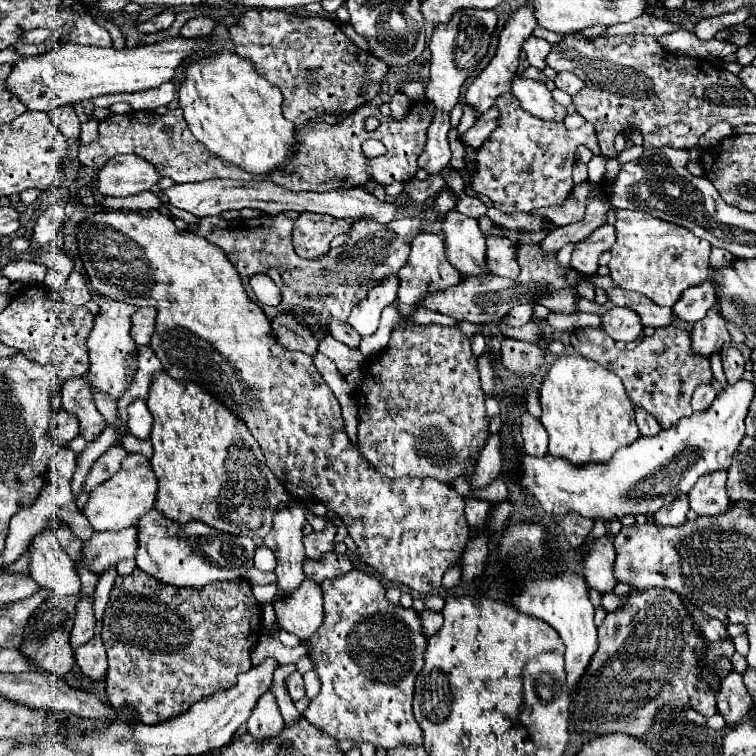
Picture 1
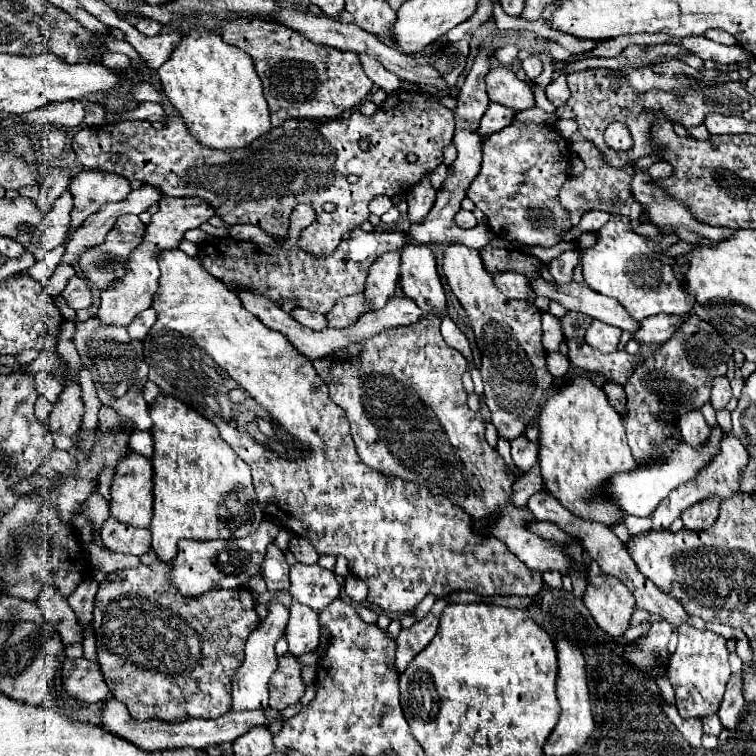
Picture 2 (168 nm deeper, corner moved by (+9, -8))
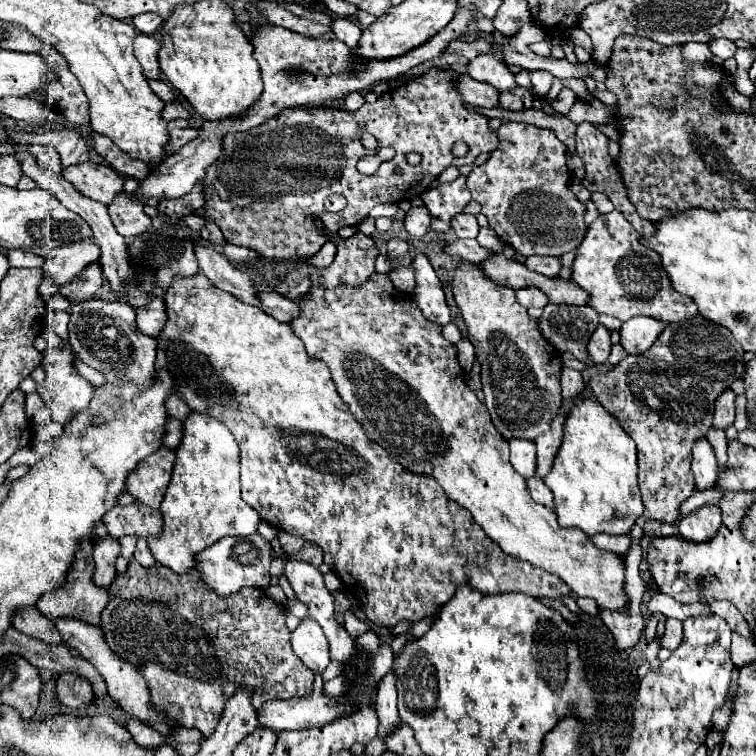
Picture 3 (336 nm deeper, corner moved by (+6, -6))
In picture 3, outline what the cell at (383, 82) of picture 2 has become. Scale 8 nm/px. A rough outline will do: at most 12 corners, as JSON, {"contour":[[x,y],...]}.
{"contour":[[338,17],[332,23],[336,39],[356,51],[360,29],[350,19]]}

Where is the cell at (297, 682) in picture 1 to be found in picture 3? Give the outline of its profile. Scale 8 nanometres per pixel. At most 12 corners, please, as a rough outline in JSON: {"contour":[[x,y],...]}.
{"contour":[[130,561],[100,619],[162,717],[210,737],[240,685],[314,673],[264,589]]}

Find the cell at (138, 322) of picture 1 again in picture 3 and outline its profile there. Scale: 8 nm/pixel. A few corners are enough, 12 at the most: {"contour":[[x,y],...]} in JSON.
{"contour":[[162,297],[136,309],[136,327],[158,337],[166,311]]}

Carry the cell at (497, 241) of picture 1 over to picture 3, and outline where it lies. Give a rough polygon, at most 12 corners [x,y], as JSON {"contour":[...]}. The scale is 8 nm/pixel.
{"contour":[[536,287],[516,291],[524,307],[546,307],[546,295]]}

